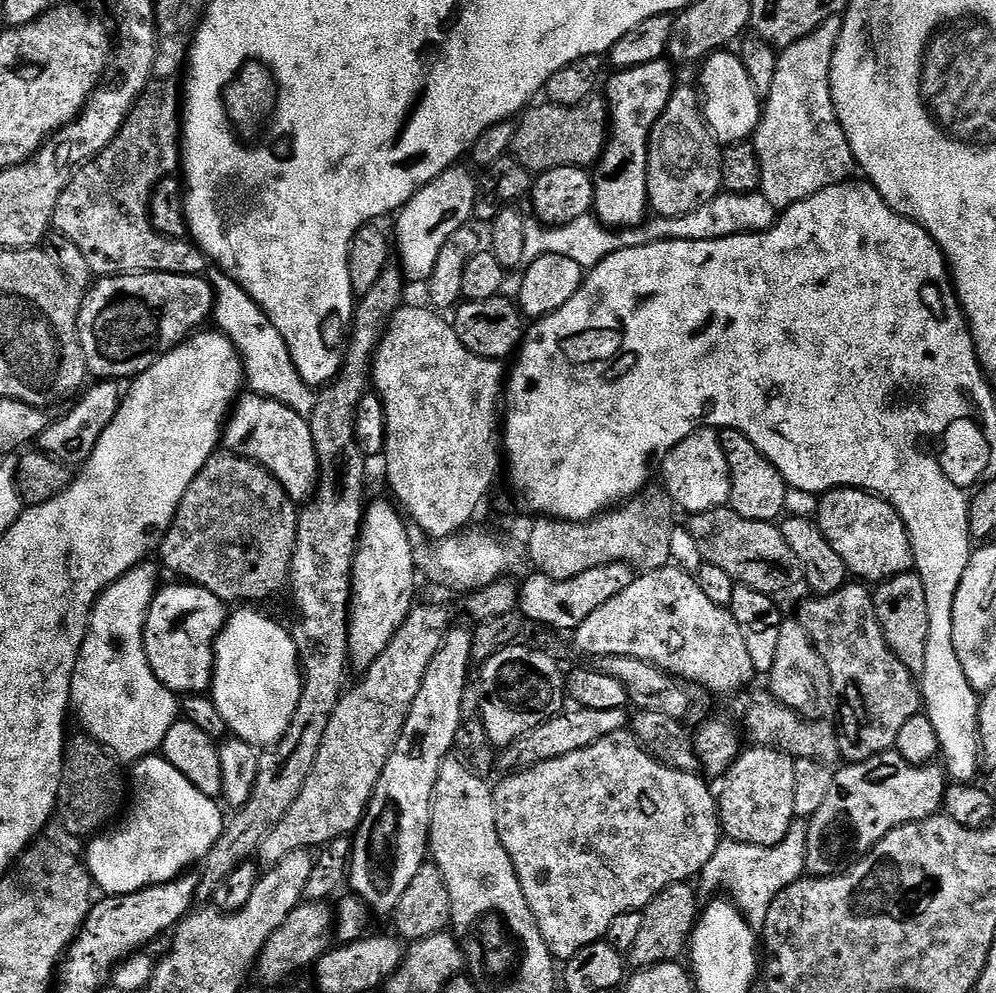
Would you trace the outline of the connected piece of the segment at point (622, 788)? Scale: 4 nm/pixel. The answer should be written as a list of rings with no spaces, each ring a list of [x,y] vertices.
[[[628,730],[610,734],[594,742],[594,746],[589,748],[574,750],[562,758],[554,758],[541,764],[521,767],[505,776],[508,777],[500,785],[497,783],[494,788],[498,834],[502,838],[502,846],[506,846],[514,862],[514,870],[526,894],[526,902],[535,915],[536,925],[540,927],[546,946],[552,951],[553,957],[564,962],[578,950],[605,939],[610,930],[610,922],[614,922],[614,918],[644,909],[656,895],[666,890],[666,886],[691,881],[691,876],[698,875],[703,868],[707,869],[712,863],[716,847],[722,843],[720,806],[714,792],[708,789],[707,782],[699,780],[701,777],[697,773],[680,772],[671,768],[669,764],[656,760]]]

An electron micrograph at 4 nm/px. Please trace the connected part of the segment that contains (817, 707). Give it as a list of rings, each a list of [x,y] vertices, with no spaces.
[[[785,619],[775,637],[776,653],[772,656],[772,673],[768,676],[767,687],[778,702],[800,716],[820,718],[825,715],[828,703],[834,700],[832,675],[822,658],[822,654],[801,626],[799,619]]]

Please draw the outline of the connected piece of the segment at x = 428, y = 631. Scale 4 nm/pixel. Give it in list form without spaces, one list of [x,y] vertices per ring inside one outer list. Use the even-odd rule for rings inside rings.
[[[432,604],[413,607],[384,653],[368,665],[368,677],[360,688],[341,695],[330,722],[326,722],[326,734],[322,734],[322,746],[318,746],[306,786],[302,786],[288,814],[273,826],[260,844],[258,860],[260,858],[261,865],[264,863],[265,869],[282,862],[282,858],[294,850],[319,849],[332,840],[351,837],[359,828],[378,786],[378,778],[396,747],[404,720],[422,686],[422,678],[449,627],[450,621],[442,609]]]

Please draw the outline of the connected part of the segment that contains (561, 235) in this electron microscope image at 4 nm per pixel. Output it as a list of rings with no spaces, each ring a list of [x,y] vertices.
[[[727,190],[721,191],[719,196],[706,202],[706,206],[690,210],[690,214],[656,216],[639,224],[637,228],[613,230],[601,224],[592,214],[578,218],[574,222],[566,222],[557,228],[532,218],[525,226],[524,259],[531,262],[546,254],[562,254],[562,258],[574,258],[574,262],[578,262],[580,268],[591,270],[598,266],[598,262],[602,262],[620,248],[637,248],[657,240],[717,240],[737,236],[743,232],[765,232],[777,219],[778,209],[766,199],[763,192],[738,194]]]

